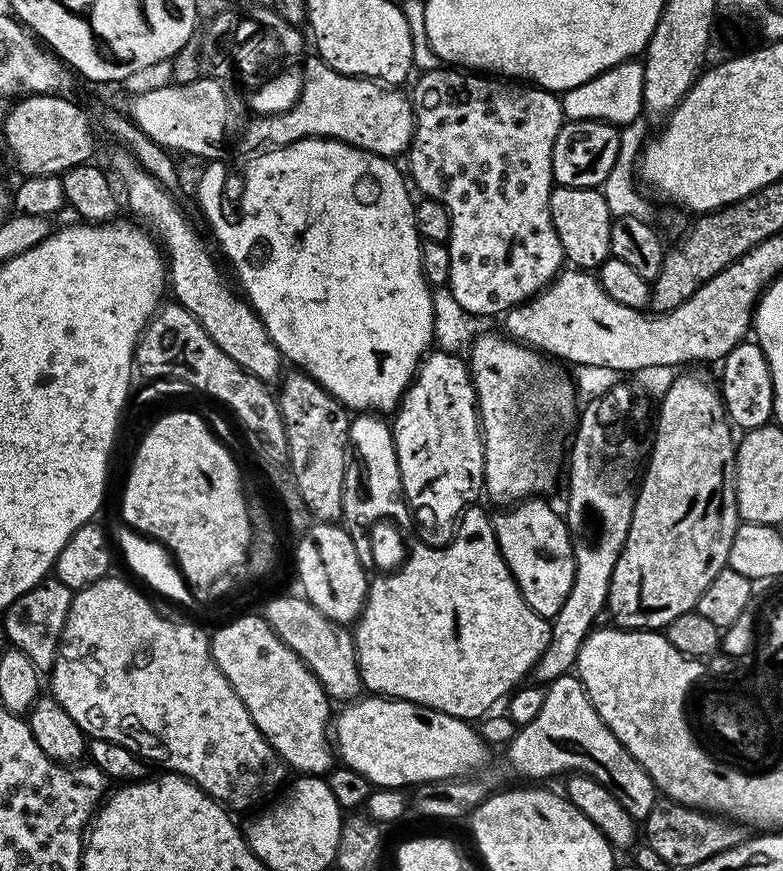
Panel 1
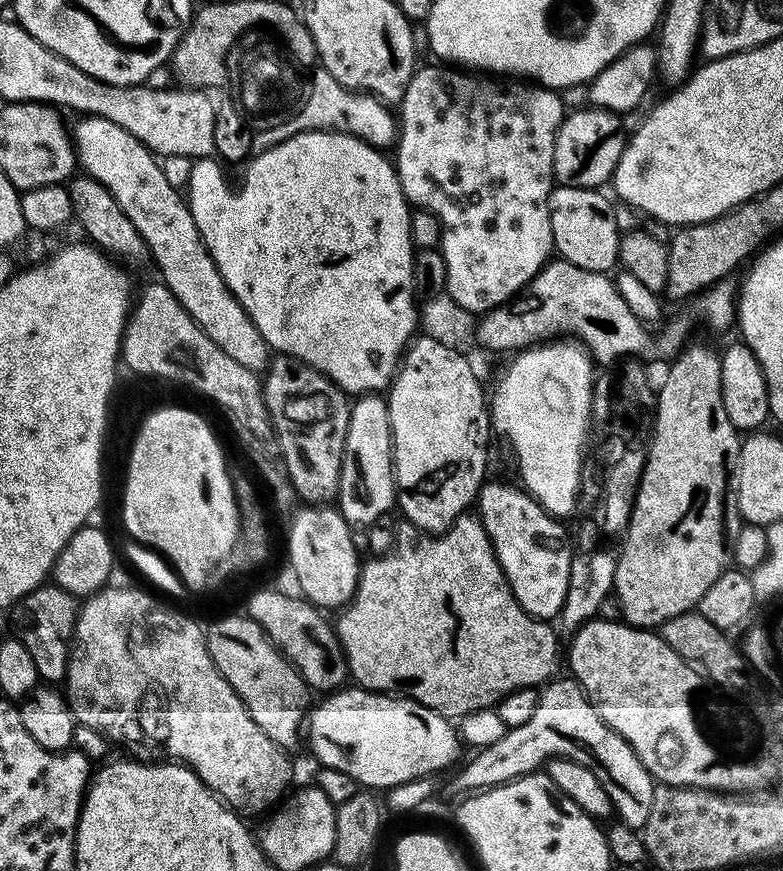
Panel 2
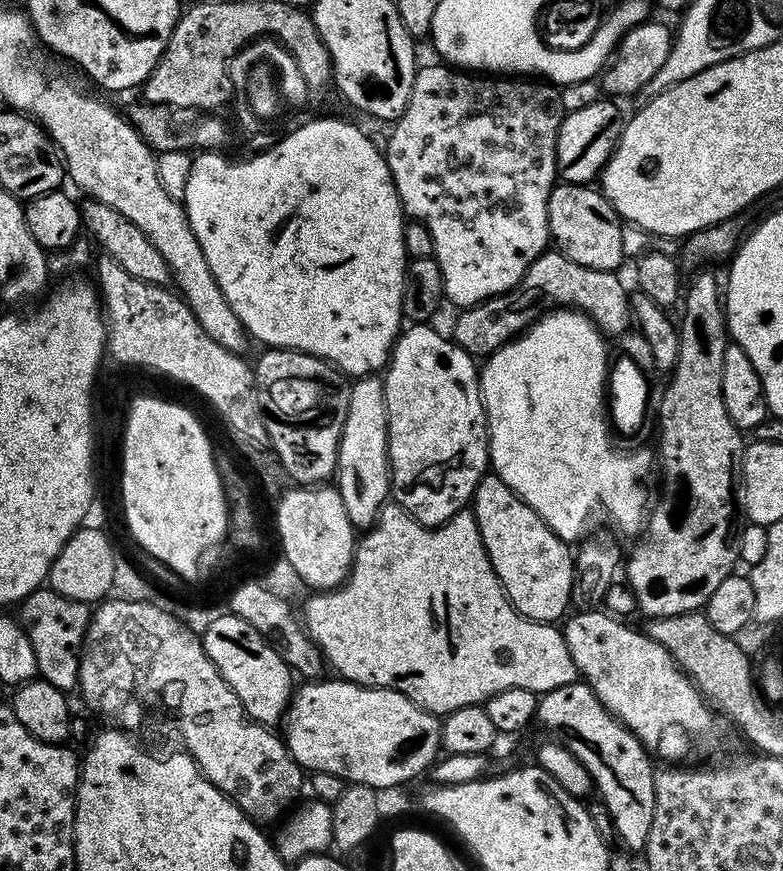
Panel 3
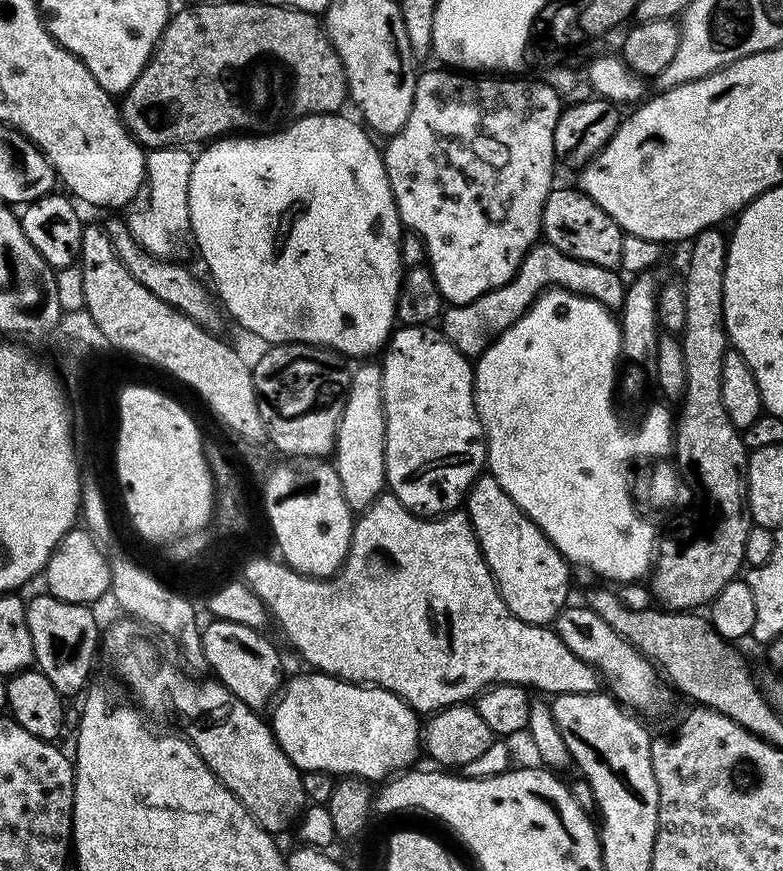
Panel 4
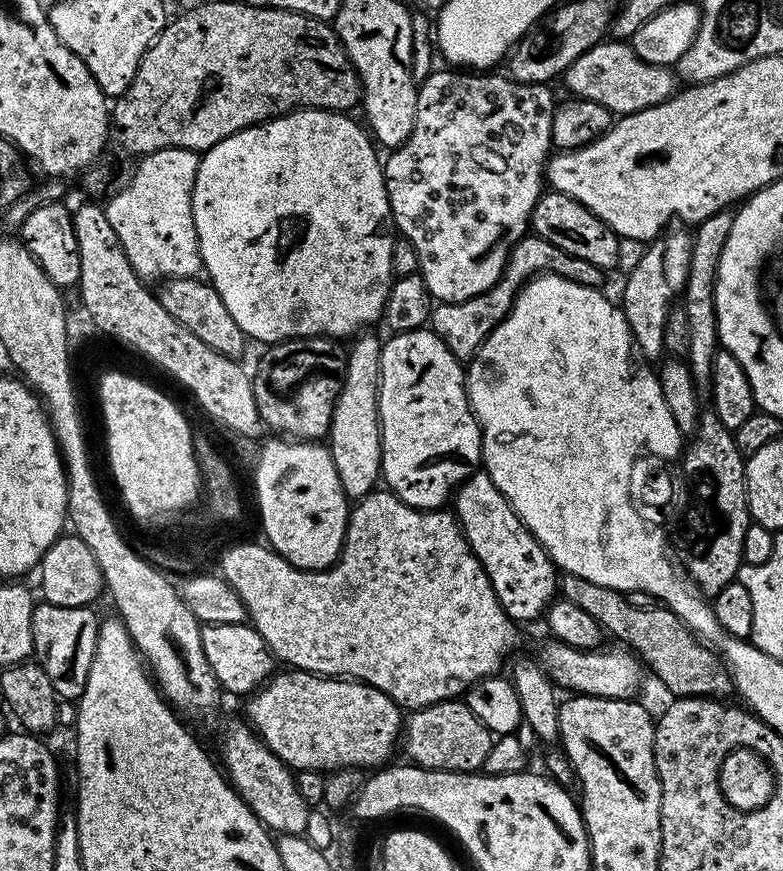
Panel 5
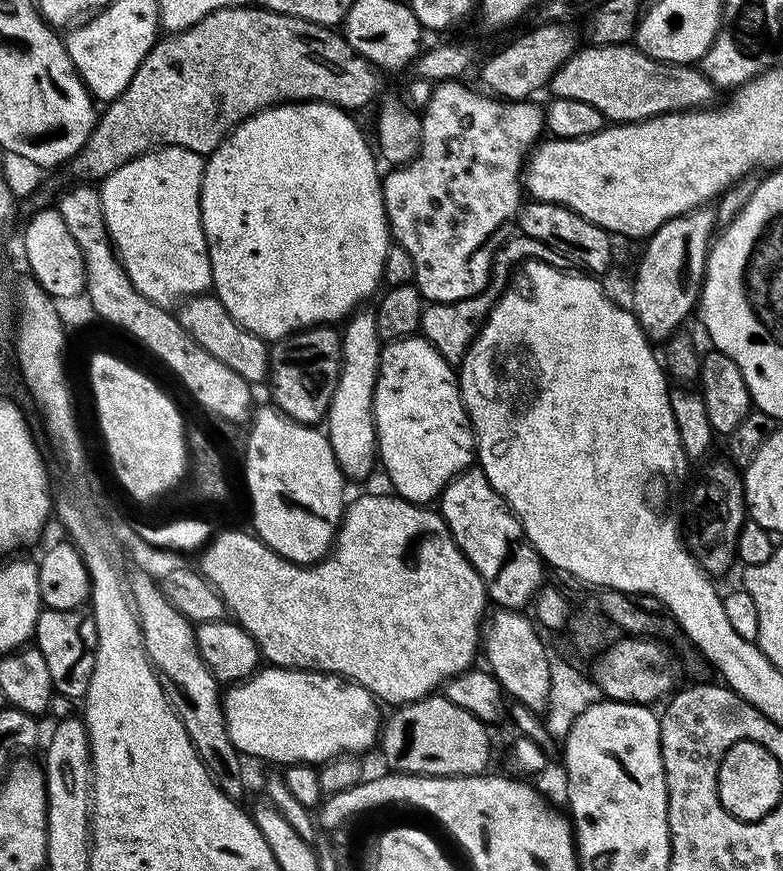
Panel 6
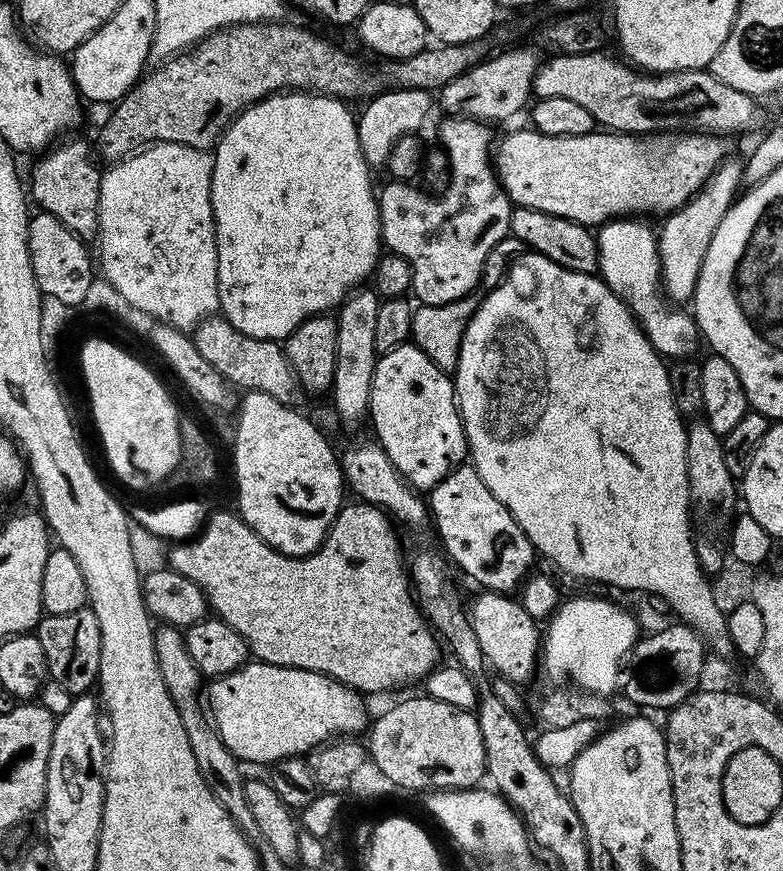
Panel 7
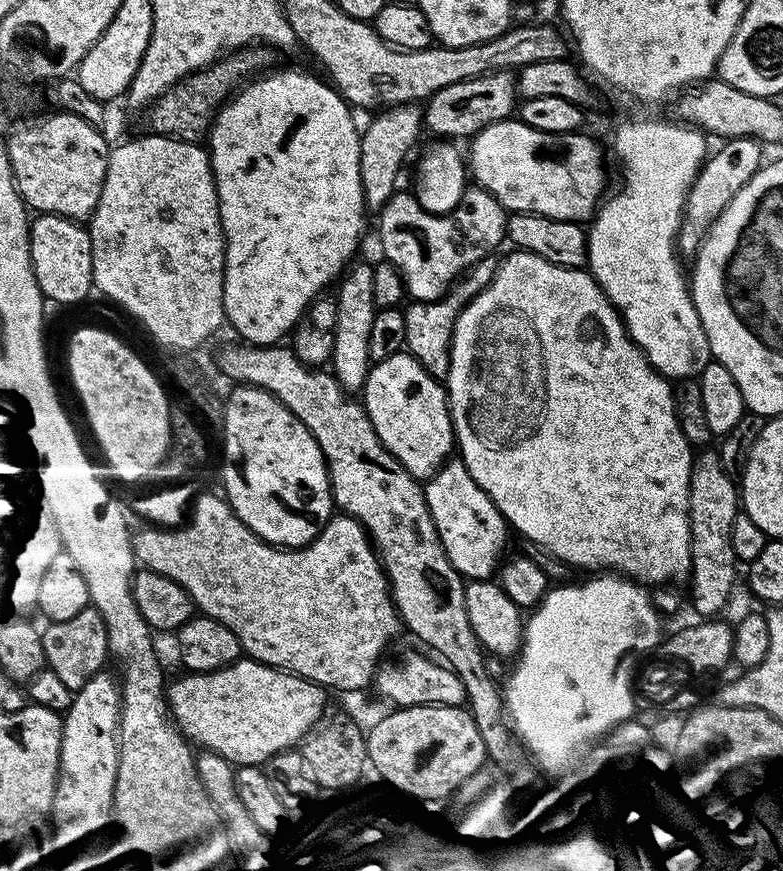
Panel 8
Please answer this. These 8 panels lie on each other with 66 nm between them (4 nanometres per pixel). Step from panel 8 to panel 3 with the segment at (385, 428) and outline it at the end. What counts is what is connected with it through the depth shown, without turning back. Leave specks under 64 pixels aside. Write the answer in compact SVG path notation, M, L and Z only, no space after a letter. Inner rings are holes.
M431 323L412 324L405 327L396 337L396 343L392 345L392 354L383 373L384 397L386 398L386 410L388 411L388 462L390 465L390 496L395 503L400 504L413 518L427 528L438 528L445 524L454 514L465 511L478 482L489 471L488 459L488 419L484 413L484 399L480 396L480 374L477 361L466 350L456 345L455 340L444 336L432 329Z

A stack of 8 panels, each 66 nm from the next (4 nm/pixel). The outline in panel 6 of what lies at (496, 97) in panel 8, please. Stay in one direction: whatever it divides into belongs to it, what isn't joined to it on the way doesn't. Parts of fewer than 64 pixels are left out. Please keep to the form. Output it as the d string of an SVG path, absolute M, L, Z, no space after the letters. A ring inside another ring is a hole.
M553 22L551 24L536 24L532 26L529 32L521 34L517 40L509 42L505 48L500 48L488 61L483 61L484 69L480 72L480 80L483 91L491 94L501 100L526 100L535 97L535 92L540 92L549 87L552 82L552 76L559 70L569 58L578 50L578 43L576 44L576 32L564 22Z

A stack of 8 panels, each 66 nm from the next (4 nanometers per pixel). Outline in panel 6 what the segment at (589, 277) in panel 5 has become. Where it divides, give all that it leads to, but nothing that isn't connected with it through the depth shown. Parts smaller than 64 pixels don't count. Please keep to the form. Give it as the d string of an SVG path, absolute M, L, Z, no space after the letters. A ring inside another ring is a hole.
M513 234L498 250L498 254L494 254L488 284L481 292L470 298L462 298L458 302L450 302L449 304L429 303L425 307L420 323L420 332L424 339L429 340L434 346L434 350L438 350L438 354L442 354L442 358L446 358L448 364L459 366L464 363L464 355L468 352L471 344L475 342L481 326L492 313L493 306L500 301L500 296L508 289L517 269L527 264L529 260L541 260L543 264L548 264L552 268L567 269L570 264L565 256L558 254L558 250L546 246L546 242L538 242L538 238Z

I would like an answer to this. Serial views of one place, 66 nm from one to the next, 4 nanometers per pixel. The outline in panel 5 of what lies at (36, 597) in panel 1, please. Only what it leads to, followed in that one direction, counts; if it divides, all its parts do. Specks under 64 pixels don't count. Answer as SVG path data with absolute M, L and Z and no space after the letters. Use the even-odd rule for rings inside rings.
M43 602L32 609L34 660L46 670L60 700L79 701L82 690L86 690L86 678L90 674L90 662L94 662L100 633L100 620L92 611L91 607L54 606Z

